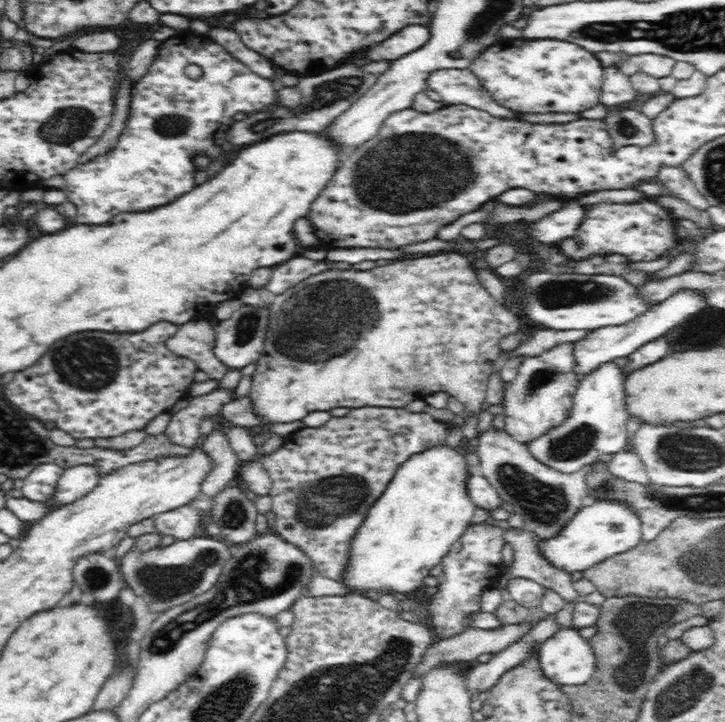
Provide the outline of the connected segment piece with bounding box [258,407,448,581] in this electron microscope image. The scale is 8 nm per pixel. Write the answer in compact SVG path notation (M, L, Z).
M362 407L359 409L350 409L343 417L332 416L332 418L321 427L306 426L304 429L290 434L285 438L283 445L277 451L274 451L271 455L261 454L258 457L272 479L273 485L268 495L272 502L271 512L274 512L274 530L276 530L278 535L286 539L286 542L300 546L313 560L313 565L316 570L323 572L326 577L332 580L340 580L340 574L342 574L344 564L346 564L346 558L348 558L348 542L350 542L350 538L356 534L358 526L362 526L362 521L366 518L367 510L370 510L370 506L374 506L374 502L381 497L381 494L386 490L389 482L397 473L398 467L403 462L406 462L410 457L422 454L422 452L428 452L428 450L444 449L446 447L446 432L448 432L448 425L446 423L435 419L424 411L421 413L413 413L407 411L405 408Z

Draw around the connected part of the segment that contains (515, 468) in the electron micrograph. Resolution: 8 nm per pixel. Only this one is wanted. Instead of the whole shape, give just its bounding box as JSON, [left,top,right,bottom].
[474,427,593,540]

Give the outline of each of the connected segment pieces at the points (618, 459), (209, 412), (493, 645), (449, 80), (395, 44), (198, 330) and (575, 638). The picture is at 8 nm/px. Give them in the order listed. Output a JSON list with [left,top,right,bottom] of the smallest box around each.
[[606,449,652,485],[165,386,232,448],[414,622,532,677],[428,69,520,118],[341,25,430,65],[166,318,230,382],[539,629,596,687]]

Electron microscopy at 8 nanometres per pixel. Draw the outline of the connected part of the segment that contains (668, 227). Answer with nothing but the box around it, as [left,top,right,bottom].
[560,201,678,262]

